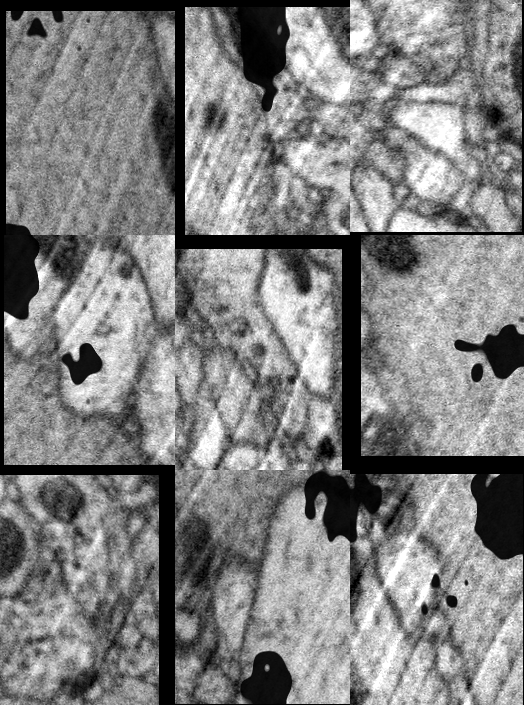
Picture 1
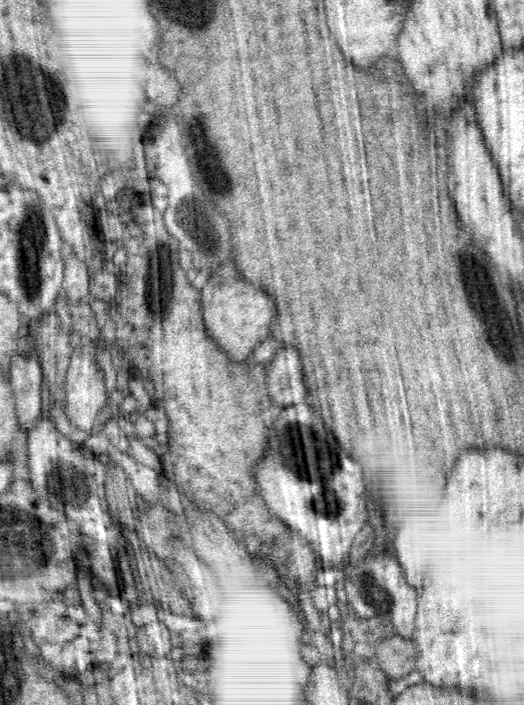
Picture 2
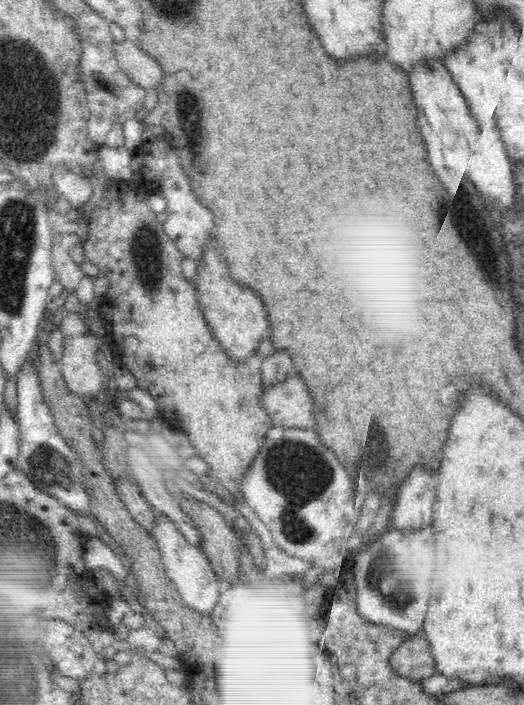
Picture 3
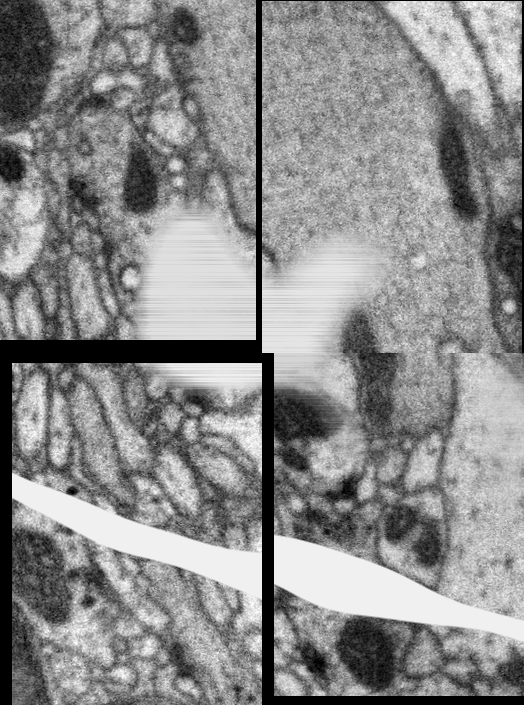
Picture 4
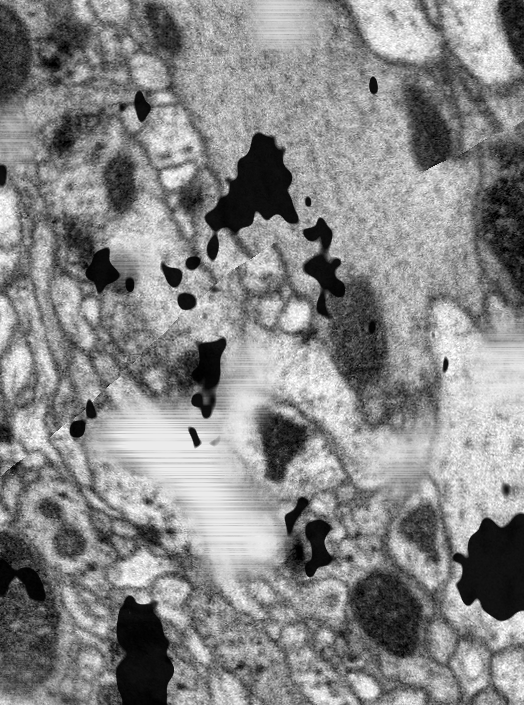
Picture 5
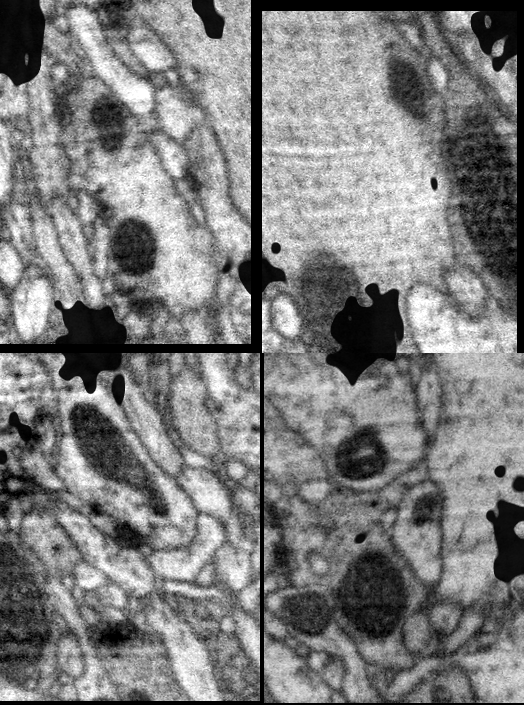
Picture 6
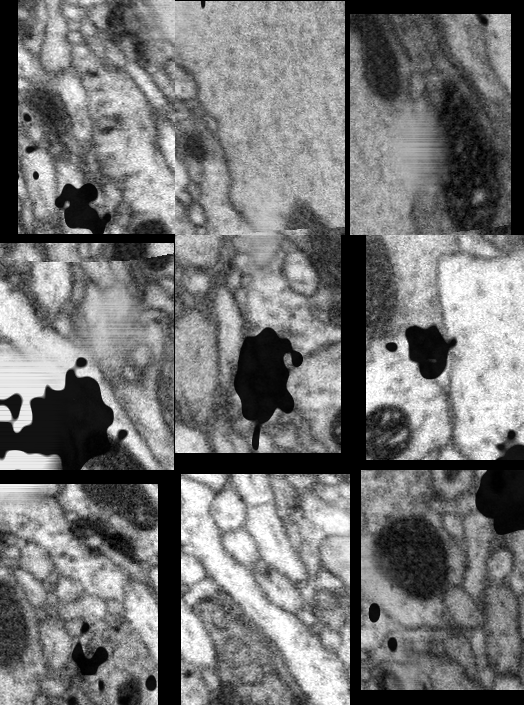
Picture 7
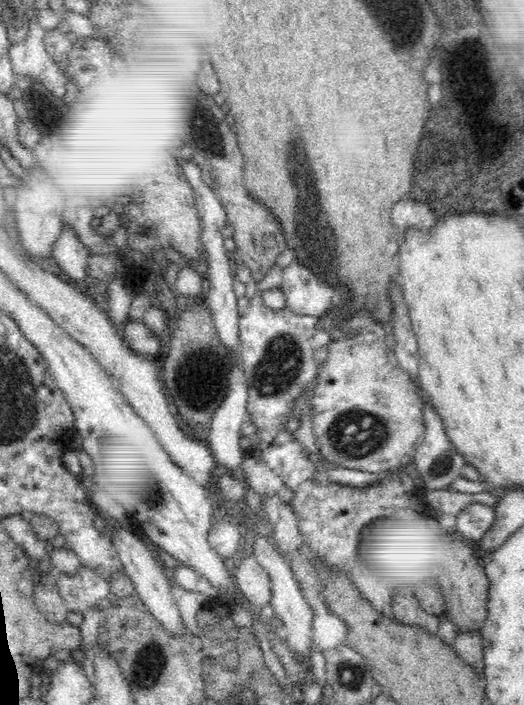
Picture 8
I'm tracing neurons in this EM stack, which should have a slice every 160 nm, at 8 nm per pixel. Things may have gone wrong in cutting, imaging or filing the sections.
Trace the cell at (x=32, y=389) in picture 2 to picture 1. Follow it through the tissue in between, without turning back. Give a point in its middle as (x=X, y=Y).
(x=372, y=188)

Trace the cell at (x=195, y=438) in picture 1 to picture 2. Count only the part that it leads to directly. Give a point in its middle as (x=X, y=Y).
(x=204, y=595)

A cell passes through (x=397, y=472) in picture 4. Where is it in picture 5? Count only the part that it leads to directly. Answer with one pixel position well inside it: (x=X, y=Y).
(x=299, y=368)

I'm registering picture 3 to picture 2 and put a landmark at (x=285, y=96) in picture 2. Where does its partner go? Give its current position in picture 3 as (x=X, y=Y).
(x=276, y=120)

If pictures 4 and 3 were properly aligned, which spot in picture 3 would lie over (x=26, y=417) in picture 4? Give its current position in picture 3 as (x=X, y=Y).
(x=2, y=412)

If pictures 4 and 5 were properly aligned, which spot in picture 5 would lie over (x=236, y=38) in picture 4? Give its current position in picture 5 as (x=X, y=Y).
(x=229, y=77)

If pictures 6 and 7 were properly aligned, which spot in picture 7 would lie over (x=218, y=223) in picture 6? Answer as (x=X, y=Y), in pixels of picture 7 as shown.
(x=215, y=231)

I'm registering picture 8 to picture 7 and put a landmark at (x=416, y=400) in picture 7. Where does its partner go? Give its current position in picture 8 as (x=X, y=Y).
(x=389, y=411)

